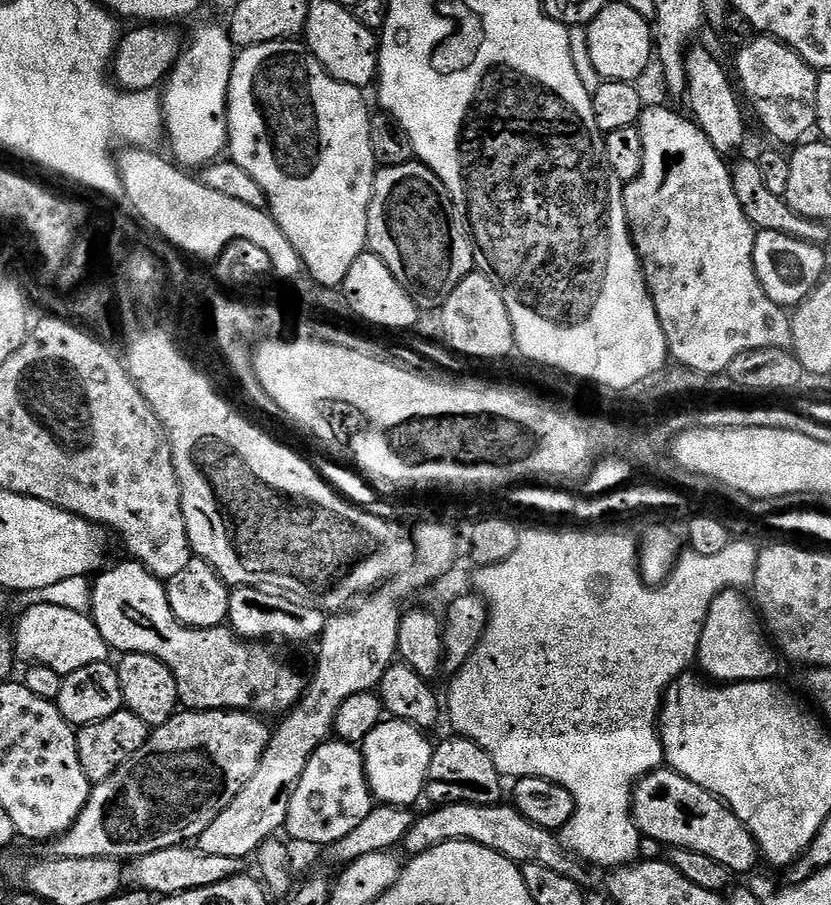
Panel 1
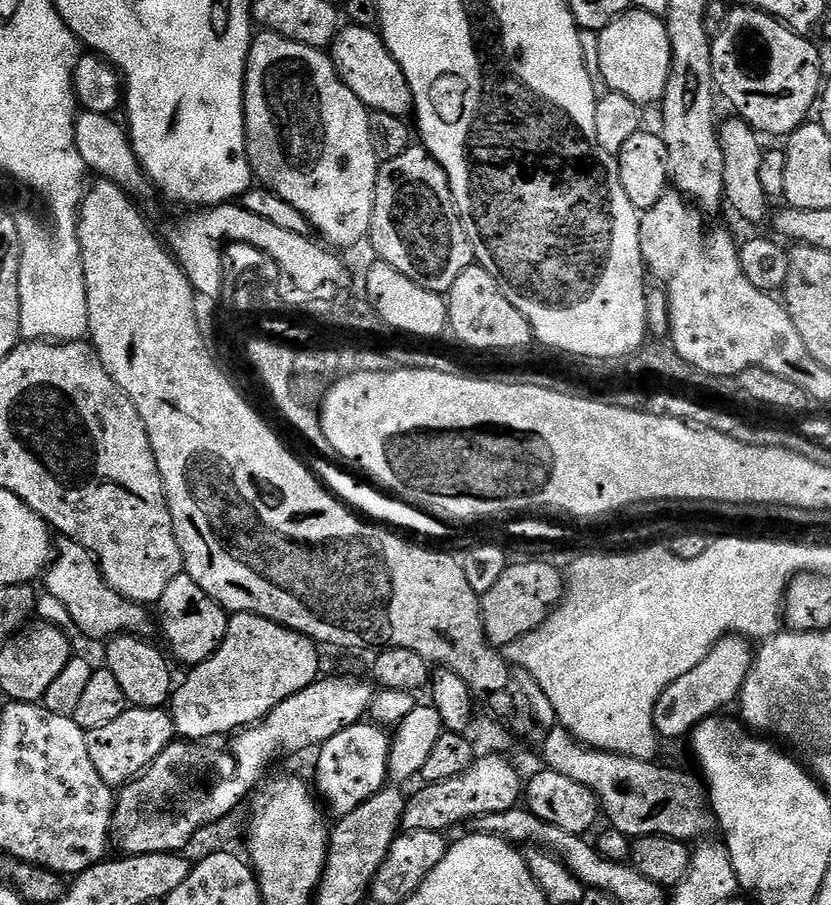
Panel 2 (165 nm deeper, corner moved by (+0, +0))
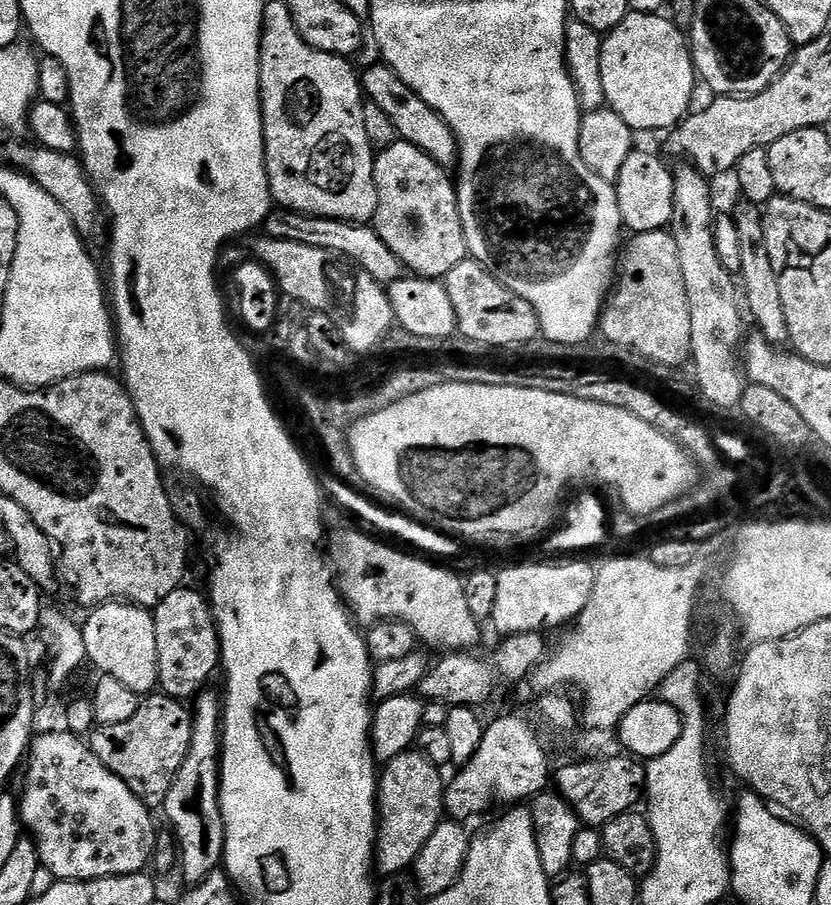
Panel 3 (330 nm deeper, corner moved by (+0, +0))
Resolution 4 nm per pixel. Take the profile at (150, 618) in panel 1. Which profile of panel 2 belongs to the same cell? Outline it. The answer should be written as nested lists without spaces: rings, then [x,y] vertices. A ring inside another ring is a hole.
[[[64,538],[55,545],[54,559],[49,563],[43,580],[46,592],[66,606],[75,631],[80,631],[92,640],[107,642],[125,634],[148,638],[151,637],[152,628],[154,632],[153,617],[152,620],[148,617],[149,609],[122,598],[122,594],[113,590],[100,573],[95,556],[78,542]]]

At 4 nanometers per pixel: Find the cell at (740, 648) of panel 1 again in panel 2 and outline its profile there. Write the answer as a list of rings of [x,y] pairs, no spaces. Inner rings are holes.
[[[729,634],[719,640],[708,651],[708,656],[690,670],[690,674],[682,674],[682,678],[671,684],[662,698],[658,698],[658,706],[654,710],[656,735],[665,741],[680,740],[683,736],[685,739],[702,721],[723,713],[727,704],[735,705],[752,669],[753,659],[753,645],[745,637]]]

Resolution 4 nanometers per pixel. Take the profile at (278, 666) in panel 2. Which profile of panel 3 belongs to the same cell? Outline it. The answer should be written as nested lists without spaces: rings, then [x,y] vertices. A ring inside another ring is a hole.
[[[205,690],[195,697],[194,707],[191,709],[190,750],[162,805],[162,813],[172,823],[170,830],[178,843],[178,872],[184,875],[185,885],[188,886],[200,884],[221,867],[226,846],[226,830],[220,805],[222,696],[219,691],[216,692]]]

